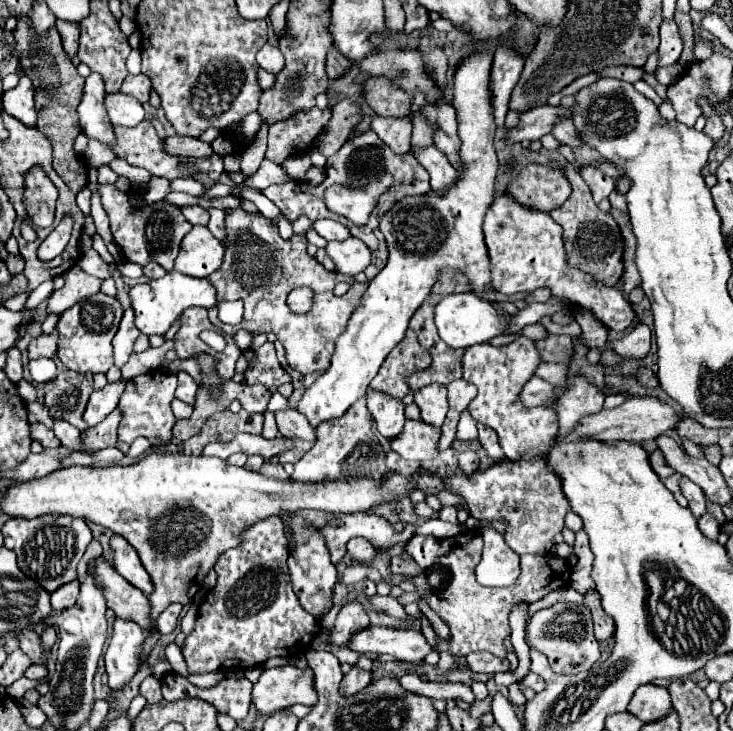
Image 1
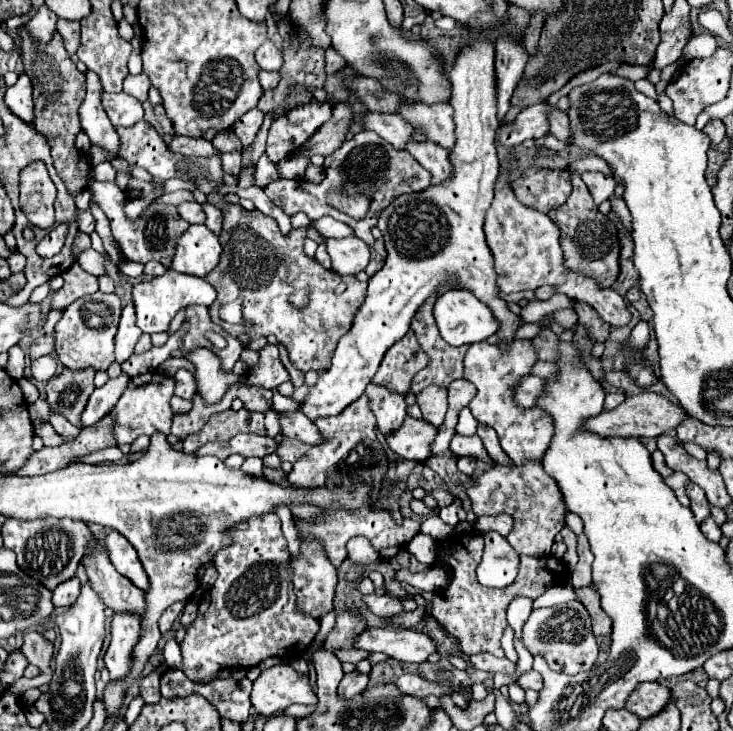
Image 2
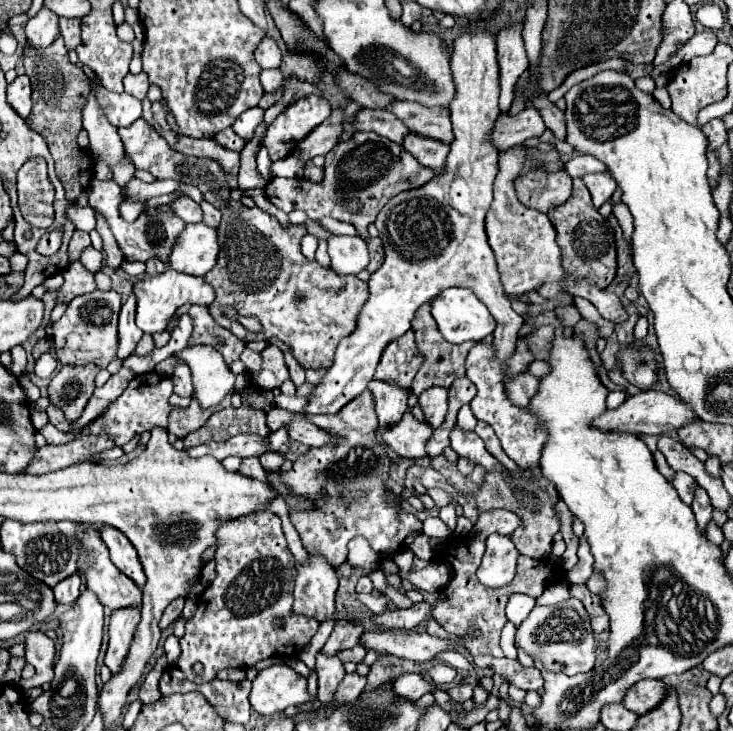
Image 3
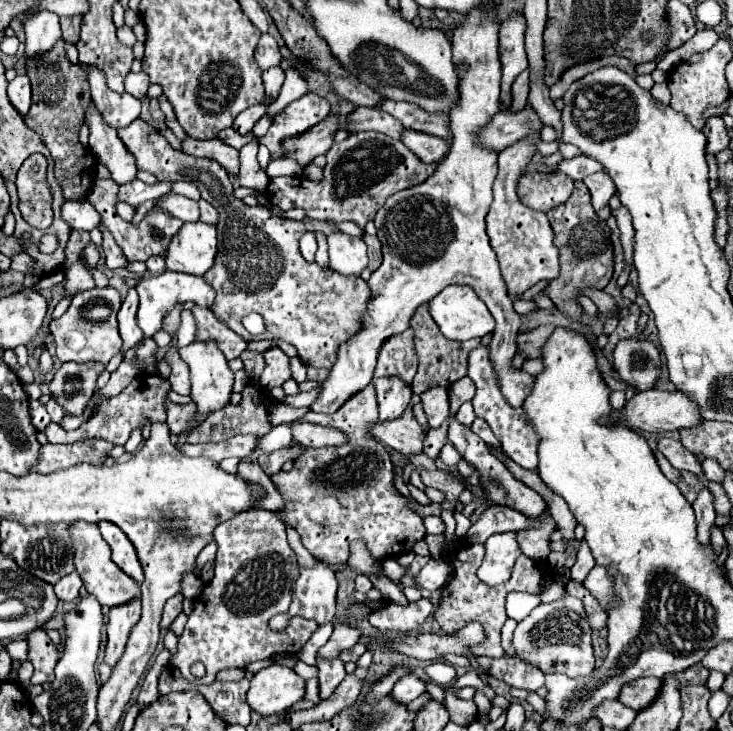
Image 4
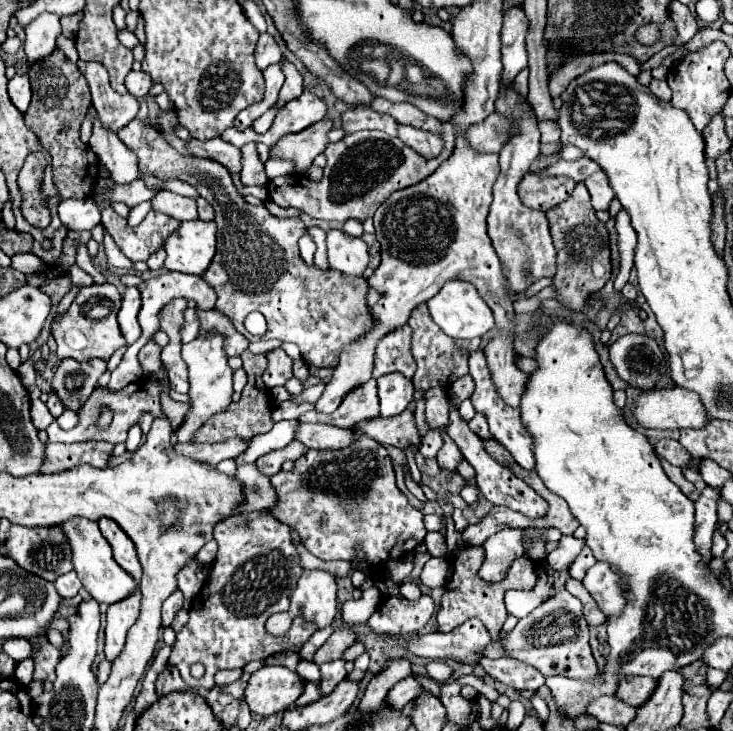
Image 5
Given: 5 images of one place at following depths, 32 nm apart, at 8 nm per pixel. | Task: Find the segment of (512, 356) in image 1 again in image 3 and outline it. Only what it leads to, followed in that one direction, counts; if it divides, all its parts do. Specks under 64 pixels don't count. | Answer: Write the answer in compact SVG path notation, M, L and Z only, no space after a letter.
M524 340L516 342L516 350L510 358L506 358L504 362L500 362L496 358L496 352L490 344L478 342L470 348L468 356L466 356L466 378L470 378L474 382L474 386L478 388L478 394L474 396L474 400L470 402L470 408L476 416L476 420L482 420L486 424L490 424L496 432L496 436L502 442L504 452L520 466L520 468L528 468L528 466L536 466L540 462L542 456L542 444L546 444L546 428L542 428L542 424L538 424L538 418L528 412L526 408L518 408L514 404L510 404L510 398L506 396L506 388L504 382L510 376L522 374L528 370L528 366L534 362L532 352L528 350L528 344Z

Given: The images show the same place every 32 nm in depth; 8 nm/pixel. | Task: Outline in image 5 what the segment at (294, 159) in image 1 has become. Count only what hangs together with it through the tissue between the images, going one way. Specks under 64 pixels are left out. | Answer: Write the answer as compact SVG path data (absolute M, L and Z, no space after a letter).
M268 160L266 162L266 174L268 174L268 178L272 180L272 178L276 178L276 176L282 176L282 174L292 174L292 172L296 172L296 168L294 168L294 164L290 164L288 160Z

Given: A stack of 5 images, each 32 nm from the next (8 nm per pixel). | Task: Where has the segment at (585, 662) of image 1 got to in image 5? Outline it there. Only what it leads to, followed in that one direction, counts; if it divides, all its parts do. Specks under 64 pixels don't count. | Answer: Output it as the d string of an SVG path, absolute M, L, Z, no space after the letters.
M554 572L556 580L556 598L534 608L526 618L522 618L516 628L508 634L506 640L500 640L506 656L512 656L520 662L526 662L538 668L544 676L562 674L576 680L588 680L598 676L598 666L590 650L588 624L582 614L582 602L574 598L566 588L568 572Z

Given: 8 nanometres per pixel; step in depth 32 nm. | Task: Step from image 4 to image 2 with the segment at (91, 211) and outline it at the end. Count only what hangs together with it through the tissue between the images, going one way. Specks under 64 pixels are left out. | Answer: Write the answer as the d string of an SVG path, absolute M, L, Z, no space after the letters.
M78 210L78 224L80 224L80 232L86 232L86 234L94 232L94 218L92 218L90 210L88 212Z

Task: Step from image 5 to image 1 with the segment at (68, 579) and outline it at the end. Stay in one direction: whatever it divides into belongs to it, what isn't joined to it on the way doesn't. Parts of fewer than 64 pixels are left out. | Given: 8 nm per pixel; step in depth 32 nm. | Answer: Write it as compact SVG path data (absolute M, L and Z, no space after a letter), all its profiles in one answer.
M78 580L68 582L64 586L60 586L52 596L50 596L50 604L54 610L66 610L70 606L76 604L76 596L78 596Z

